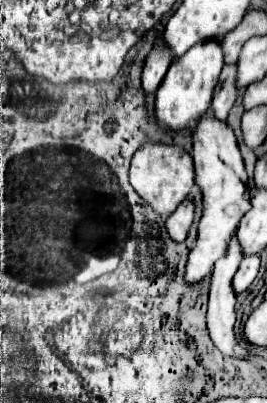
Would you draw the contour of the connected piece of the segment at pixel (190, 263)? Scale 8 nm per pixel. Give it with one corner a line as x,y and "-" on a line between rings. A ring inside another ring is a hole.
205,115
205,121
201,121
193,135
193,163
195,183
203,195
203,215
197,227
195,247
191,249
185,267
187,285
199,285
201,281
211,279
215,261
227,255
227,247
237,231
237,225
251,207
245,165
237,147
237,139
227,125
221,125
221,121
213,121
209,115

